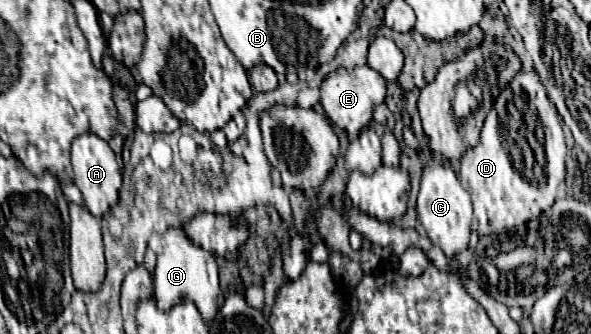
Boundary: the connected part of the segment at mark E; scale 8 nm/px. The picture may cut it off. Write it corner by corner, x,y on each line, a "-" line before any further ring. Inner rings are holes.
355,66
351,70
337,68
335,72
327,74
321,82
321,106
331,120
333,126
345,130
347,134
357,134
365,128
373,116
373,108
385,100
385,80
369,66

